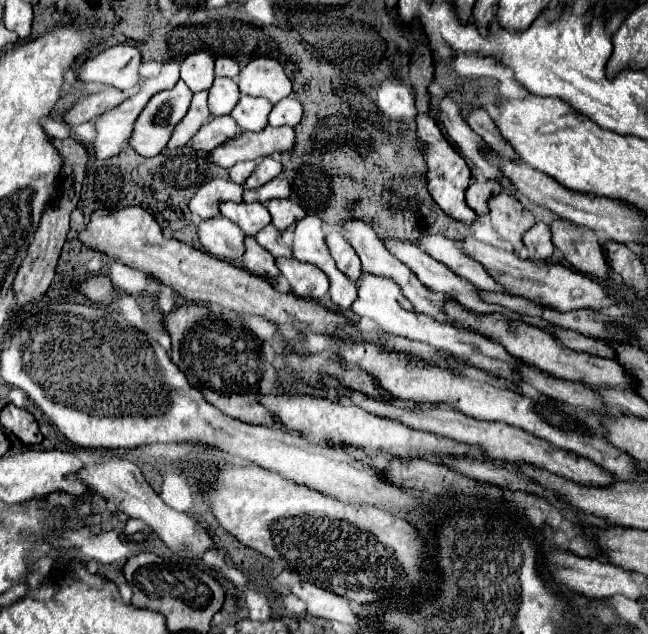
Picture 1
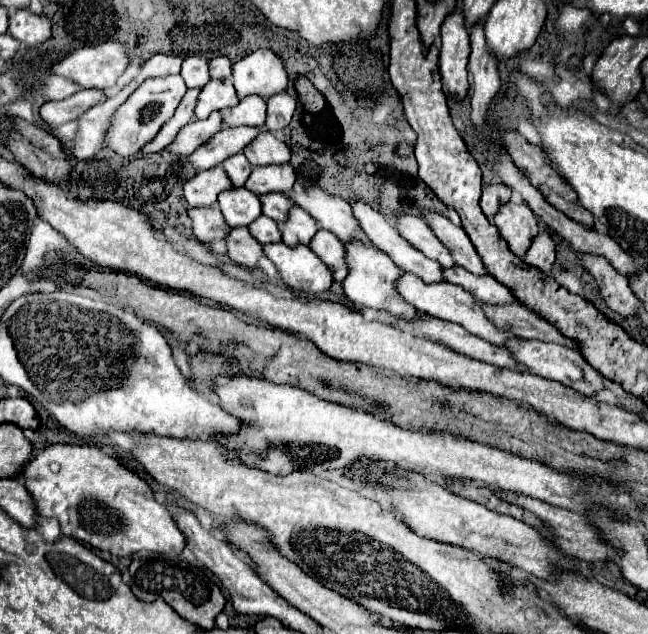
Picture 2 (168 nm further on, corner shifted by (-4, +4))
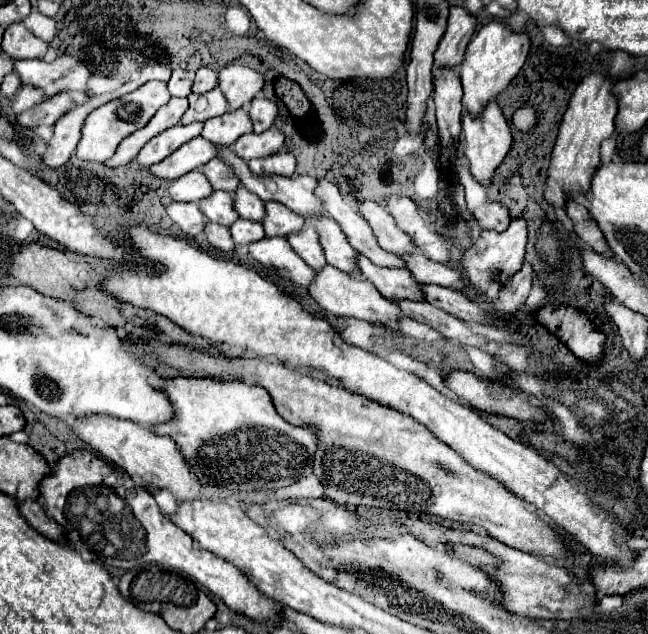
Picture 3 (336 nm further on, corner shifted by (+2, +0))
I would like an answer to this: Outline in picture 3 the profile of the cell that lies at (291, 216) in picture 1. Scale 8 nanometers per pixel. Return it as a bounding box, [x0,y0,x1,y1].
[234,186,264,222]

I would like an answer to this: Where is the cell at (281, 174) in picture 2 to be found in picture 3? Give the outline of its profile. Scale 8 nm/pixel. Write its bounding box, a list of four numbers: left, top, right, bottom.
[248,150,296,176]

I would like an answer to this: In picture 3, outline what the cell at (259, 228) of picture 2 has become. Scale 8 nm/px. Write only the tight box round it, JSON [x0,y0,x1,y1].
[230,218,264,246]

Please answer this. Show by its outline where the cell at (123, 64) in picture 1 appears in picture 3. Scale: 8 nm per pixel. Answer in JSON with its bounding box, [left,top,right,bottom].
[14,56,90,96]

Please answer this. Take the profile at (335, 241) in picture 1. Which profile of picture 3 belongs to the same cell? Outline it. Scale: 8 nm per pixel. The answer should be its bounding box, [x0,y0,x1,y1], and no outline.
[286,226,326,270]

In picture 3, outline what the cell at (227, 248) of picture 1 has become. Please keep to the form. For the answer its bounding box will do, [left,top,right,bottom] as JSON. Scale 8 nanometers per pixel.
[166,202,208,236]

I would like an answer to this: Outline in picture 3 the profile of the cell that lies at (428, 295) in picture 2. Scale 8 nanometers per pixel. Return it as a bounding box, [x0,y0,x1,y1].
[356,256,424,300]

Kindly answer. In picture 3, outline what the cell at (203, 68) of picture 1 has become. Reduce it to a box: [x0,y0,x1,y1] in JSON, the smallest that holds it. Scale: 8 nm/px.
[168,70,192,98]

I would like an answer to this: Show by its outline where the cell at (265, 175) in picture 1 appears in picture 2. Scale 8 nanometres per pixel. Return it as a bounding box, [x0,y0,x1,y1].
[244,132,290,166]

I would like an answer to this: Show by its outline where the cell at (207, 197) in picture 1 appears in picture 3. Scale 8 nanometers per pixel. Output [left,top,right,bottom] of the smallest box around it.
[170,170,212,202]

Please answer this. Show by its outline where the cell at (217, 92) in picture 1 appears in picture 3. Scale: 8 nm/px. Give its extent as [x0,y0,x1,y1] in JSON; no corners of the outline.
[182,88,226,124]

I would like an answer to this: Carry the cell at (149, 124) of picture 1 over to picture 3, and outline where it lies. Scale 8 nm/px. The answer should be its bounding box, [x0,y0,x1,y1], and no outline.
[76,82,170,162]

